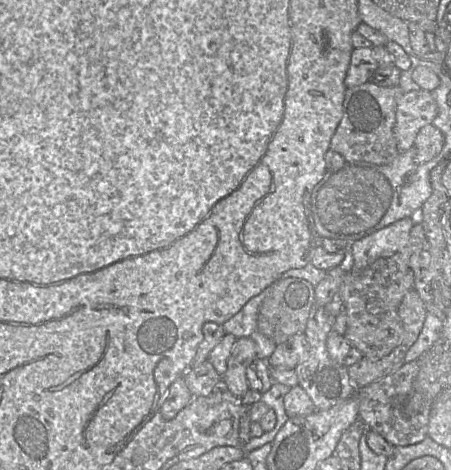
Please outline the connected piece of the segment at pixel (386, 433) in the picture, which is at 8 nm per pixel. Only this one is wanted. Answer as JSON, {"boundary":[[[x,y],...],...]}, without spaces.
{"boundary":[[[417,361],[404,363],[397,371],[382,377],[366,387],[358,389],[358,418],[369,430],[375,431],[393,446],[409,446],[421,442],[427,436],[431,406],[424,404],[423,409],[414,416],[407,416],[404,407],[413,393],[413,381],[419,372]]]}

